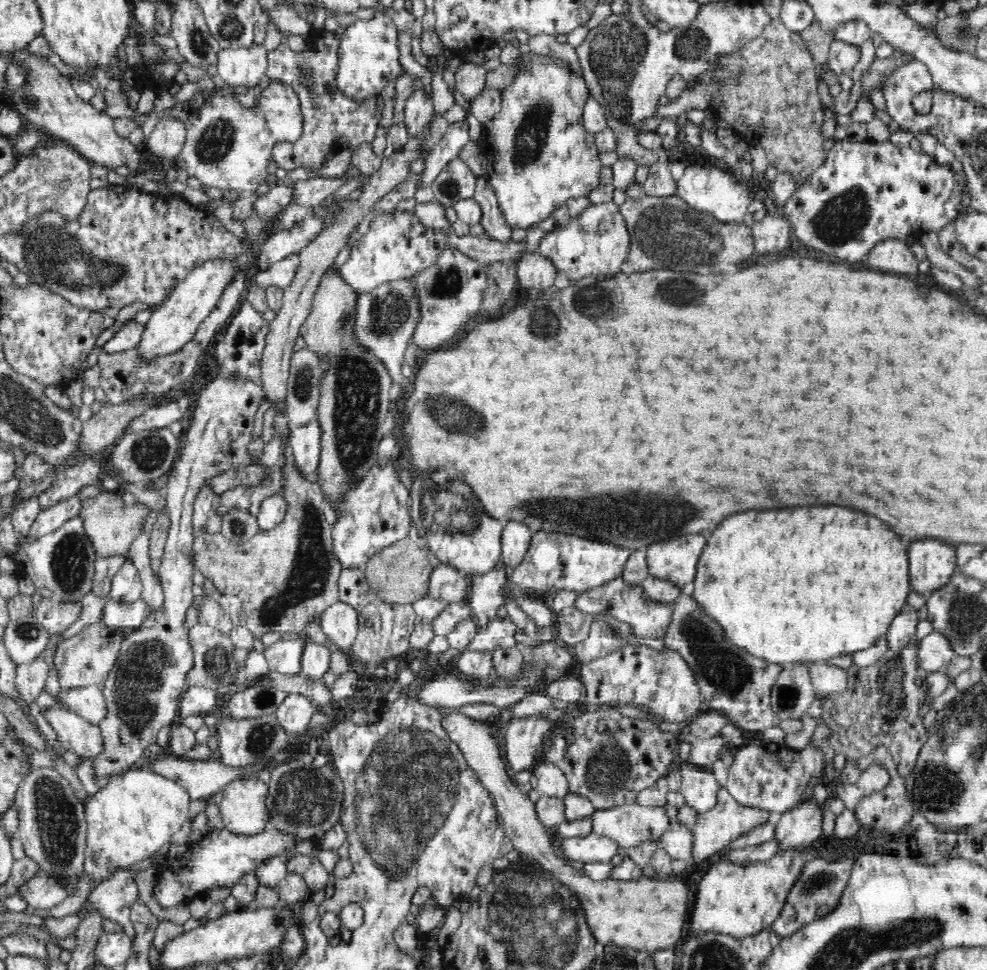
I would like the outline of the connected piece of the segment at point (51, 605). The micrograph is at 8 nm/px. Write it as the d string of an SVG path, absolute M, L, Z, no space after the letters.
M44 598L34 610L34 617L51 636L61 634L80 618L82 602L78 606L73 602L59 604L55 599Z

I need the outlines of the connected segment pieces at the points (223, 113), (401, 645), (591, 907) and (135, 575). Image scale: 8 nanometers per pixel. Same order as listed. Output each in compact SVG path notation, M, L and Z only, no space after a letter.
M270 79L268 87L261 89L254 106L244 106L238 98L232 98L232 94L228 92L226 96L208 96L204 104L195 109L184 123L187 132L186 142L182 153L178 154L172 163L183 168L189 177L194 176L206 187L254 193L269 175L268 164L273 156L274 146L278 142L290 142L294 146L302 138L304 117L299 94L294 87L289 83Z
M364 568L342 569L339 576L339 600L357 610L359 615L357 639L353 642L350 652L358 656L365 665L374 667L384 664L387 658L401 658L411 648L410 634L414 629L415 610L408 603L405 605L382 602L372 591L365 577Z
M448 711L444 726L449 731L450 738L465 751L466 760L474 771L478 772L481 784L489 790L495 801L499 823L512 841L513 848L516 848L520 855L538 862L544 870L548 870L558 879L558 884L574 894L578 904L582 905L586 924L590 926L591 933L598 942L650 952L662 948L666 950L678 944L682 928L686 924L686 916L689 914L688 887L683 880L642 876L629 881L616 881L612 878L595 881L585 875L582 865L570 866L570 862L560 856L557 840L548 835L550 830L540 822L535 803L528 799L528 795L522 794L508 776L489 722L477 721L458 711Z
M130 560L125 562L118 573L113 577L109 595L114 602L128 604L141 598L143 584L138 569Z

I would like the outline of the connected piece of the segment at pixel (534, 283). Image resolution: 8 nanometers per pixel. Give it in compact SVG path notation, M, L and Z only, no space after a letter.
M540 253L523 254L517 265L517 279L525 289L534 289L544 292L554 288L556 269L552 261L540 256Z

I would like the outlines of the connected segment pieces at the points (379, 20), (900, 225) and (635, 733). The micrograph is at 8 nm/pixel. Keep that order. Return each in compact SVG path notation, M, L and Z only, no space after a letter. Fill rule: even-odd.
M376 13L372 20L359 20L355 18L355 21L341 35L338 57L338 88L348 98L358 99L358 101L370 96L379 95L386 85L396 81L400 74L405 72L403 66L398 61L399 56L398 30L392 17Z
M846 138L840 141L836 140L834 146L826 153L827 157L822 166L812 171L810 178L807 178L797 186L797 189L791 194L780 211L780 214L784 215L791 222L794 234L802 242L802 245L809 250L820 250L820 252L836 256L840 260L846 260L846 262L860 262L860 258L865 258L869 250L876 246L877 242L894 238L902 240L909 235L919 237L921 233L939 233L947 224L954 222L960 216L960 209L958 208L960 208L960 203L962 202L962 190L966 190L967 182L964 182L964 186L962 186L958 182L958 176L952 172L950 164L941 166L923 151L916 152L908 145L899 148L889 141L884 143L872 143L869 140L865 142L851 142Z
M606 704L598 708L586 708L581 716L574 719L564 719L556 724L556 732L553 734L550 746L546 750L545 760L558 766L569 782L569 792L587 796L594 805L595 810L608 809L614 806L622 806L623 803L634 804L637 802L638 793L648 790L650 786L672 771L674 754L678 750L677 734L662 732L658 728L660 720L650 717L649 720L639 720L623 716L617 706ZM602 718L611 718L620 727L620 732L598 732L596 722L602 722Z

